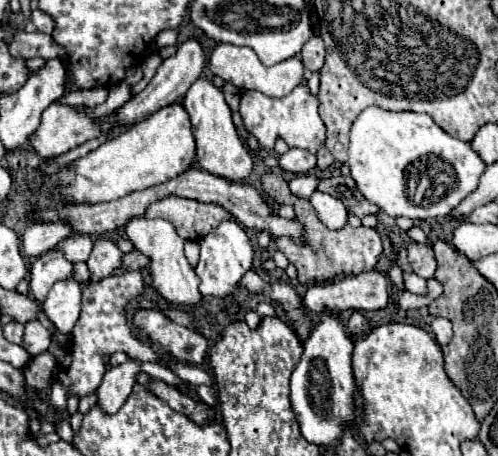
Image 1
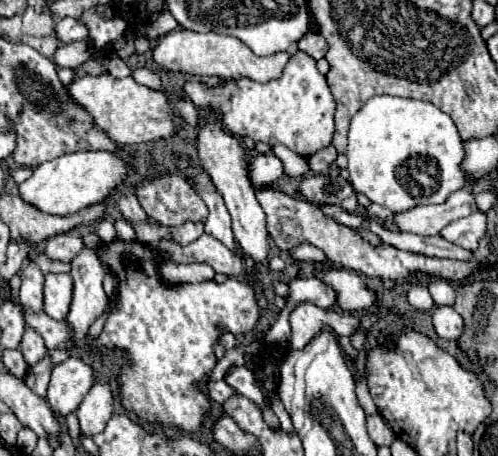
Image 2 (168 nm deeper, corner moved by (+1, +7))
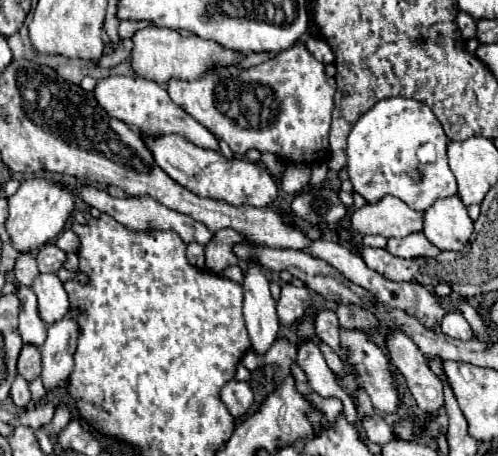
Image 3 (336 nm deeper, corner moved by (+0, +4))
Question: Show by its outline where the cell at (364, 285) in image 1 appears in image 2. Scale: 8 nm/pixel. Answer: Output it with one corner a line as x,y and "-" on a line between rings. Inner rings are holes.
307,276
307,278
295,278
289,282
289,298
287,298
287,308
293,310
295,306
309,302
315,304
323,310
331,308
335,304
335,296
333,296
333,288
329,288
327,284
323,284
321,280
317,280
315,276

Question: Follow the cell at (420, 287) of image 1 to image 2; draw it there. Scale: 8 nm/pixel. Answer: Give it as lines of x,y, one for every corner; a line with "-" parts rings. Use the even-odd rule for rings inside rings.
447,280
429,282
429,292
431,292
431,296
433,296
437,306
443,306
443,304
453,306
455,304
455,290

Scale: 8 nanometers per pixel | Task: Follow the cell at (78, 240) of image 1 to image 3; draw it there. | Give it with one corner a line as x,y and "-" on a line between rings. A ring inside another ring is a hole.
46,243
40,247
36,261
38,261
40,273
58,273
58,269
62,269
66,263
66,253
58,249
54,243

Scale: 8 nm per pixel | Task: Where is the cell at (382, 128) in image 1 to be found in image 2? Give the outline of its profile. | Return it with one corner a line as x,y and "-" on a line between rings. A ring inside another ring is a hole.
373,96
363,104
363,108
353,116
349,126
349,176
351,186
365,194
371,202
387,206
393,212
403,212
405,208
415,208
419,204
443,204
449,194
467,184
461,172
461,160
465,156
463,142
457,134
453,120
441,112
437,106
425,100
399,98
399,96

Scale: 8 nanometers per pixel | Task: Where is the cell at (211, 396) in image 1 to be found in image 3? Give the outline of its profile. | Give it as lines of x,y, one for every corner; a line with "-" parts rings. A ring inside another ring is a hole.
228,381
220,391
220,399
232,417
240,417
252,407
252,387
244,381

